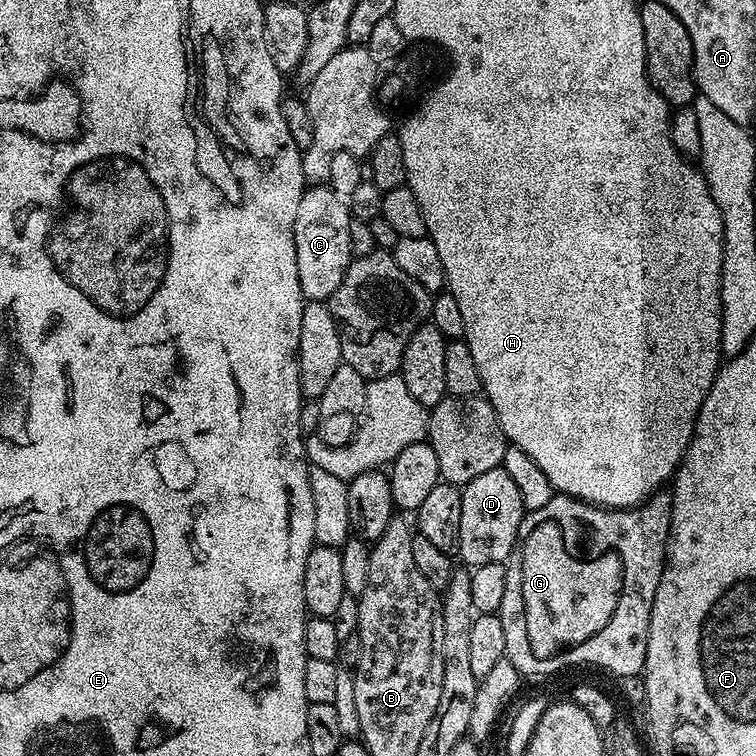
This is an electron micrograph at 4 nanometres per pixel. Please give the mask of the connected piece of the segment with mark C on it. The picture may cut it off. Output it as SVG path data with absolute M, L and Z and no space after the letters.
M328 186L305 189L295 218L295 258L299 286L307 301L327 301L341 285L342 278L353 259L350 226L353 217L345 199Z

